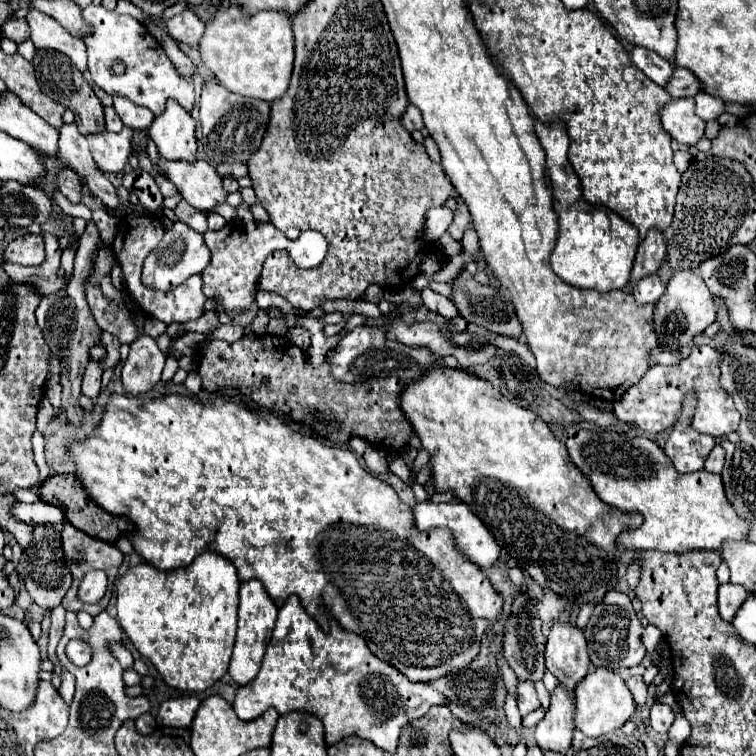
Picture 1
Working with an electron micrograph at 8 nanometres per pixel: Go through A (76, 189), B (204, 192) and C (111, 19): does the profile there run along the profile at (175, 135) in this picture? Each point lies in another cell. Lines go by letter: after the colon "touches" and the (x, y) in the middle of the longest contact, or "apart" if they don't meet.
A: apart
B: touches (177, 160)
C: touches (177, 102)

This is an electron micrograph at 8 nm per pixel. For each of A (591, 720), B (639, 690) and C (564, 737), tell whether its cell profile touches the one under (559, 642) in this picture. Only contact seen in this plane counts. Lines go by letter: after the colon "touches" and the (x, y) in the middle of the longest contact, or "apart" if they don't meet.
A: touches (580, 680)
B: apart
C: touches (566, 687)

